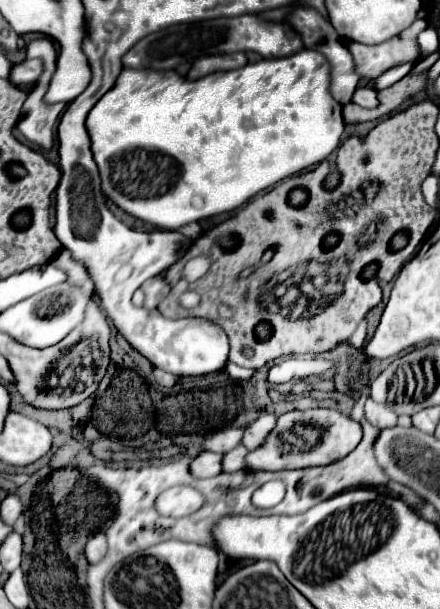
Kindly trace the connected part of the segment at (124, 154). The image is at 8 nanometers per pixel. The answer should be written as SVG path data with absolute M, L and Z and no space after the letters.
M303 48L301 52L287 56L287 58L275 58L275 60L263 58L259 62L247 64L239 70L209 74L207 78L193 80L193 82L185 80L175 70L123 68L115 86L95 104L95 108L91 108L91 112L87 116L87 132L91 138L91 150L93 150L95 162L101 172L101 188L119 208L123 208L131 216L145 220L147 224L153 224L163 230L175 230L183 224L197 222L201 218L209 218L209 216L239 208L243 202L247 202L257 192L273 186L275 182L279 182L295 172L301 172L313 164L323 162L331 152L337 150L345 124L343 124L343 116L341 116L341 104L335 102L335 98L331 96L329 84L331 84L331 64L327 62L327 58L323 58L321 52L307 50L307 48Z

